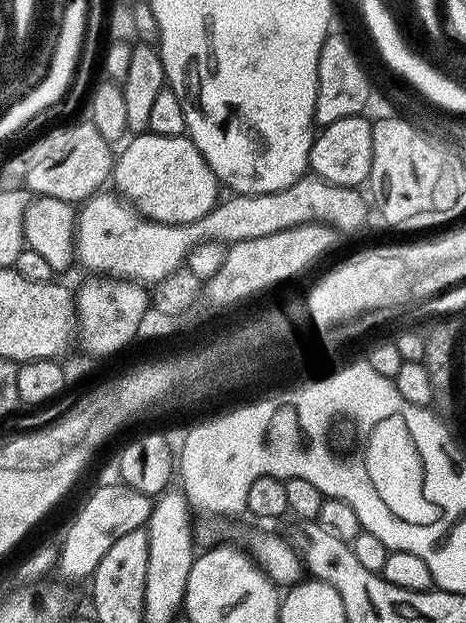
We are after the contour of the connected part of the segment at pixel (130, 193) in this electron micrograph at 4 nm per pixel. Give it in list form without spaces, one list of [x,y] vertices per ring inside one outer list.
[[[138,133],[133,138],[125,144],[127,147],[122,152],[120,150],[117,152],[112,183],[118,186],[115,187],[117,194],[121,195],[135,211],[154,223],[191,223],[200,221],[200,217],[204,217],[213,207],[218,206],[220,202],[218,178],[212,173],[208,161],[204,161],[200,149],[196,149],[194,142],[186,135],[160,137],[149,133]]]

